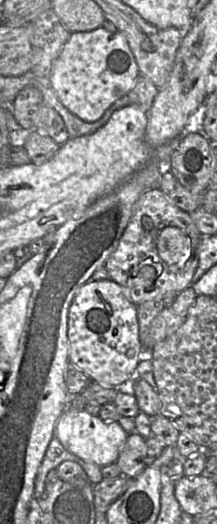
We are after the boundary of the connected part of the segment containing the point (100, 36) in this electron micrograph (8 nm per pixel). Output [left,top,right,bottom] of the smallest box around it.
[50,27,139,122]

